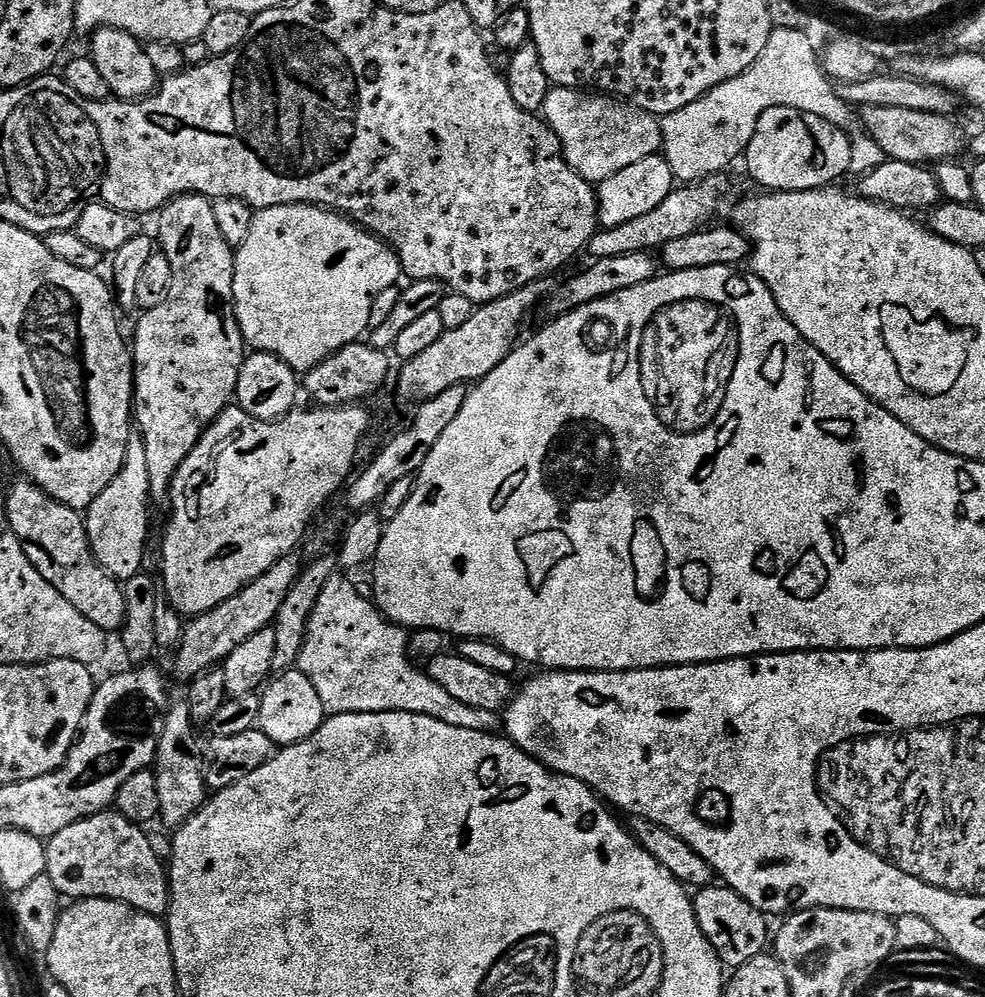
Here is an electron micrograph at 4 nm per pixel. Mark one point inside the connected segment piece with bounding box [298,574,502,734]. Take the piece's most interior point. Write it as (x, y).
(360, 663)

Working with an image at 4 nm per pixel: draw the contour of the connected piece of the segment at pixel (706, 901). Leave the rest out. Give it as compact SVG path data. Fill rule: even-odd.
M713 886L701 888L695 893L692 901L694 914L698 918L698 926L702 934L706 934L706 942L714 946L718 958L729 969L741 968L750 958L765 955L770 944L770 928L768 932L769 917L760 912L742 894L738 894L727 886ZM720 887L720 888L719 888Z

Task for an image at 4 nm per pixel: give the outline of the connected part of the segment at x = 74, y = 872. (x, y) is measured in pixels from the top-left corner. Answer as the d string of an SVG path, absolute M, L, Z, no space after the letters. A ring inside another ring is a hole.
M115 810L86 816L47 841L46 875L54 882L61 897L69 901L117 900L147 916L167 917L172 901L170 872L144 832L147 831L141 825L127 820Z

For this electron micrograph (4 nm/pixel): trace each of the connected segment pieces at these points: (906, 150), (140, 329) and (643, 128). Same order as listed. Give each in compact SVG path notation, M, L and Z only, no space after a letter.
M878 106L877 108L865 108L862 112L862 128L868 133L868 137L878 146L882 146L885 157L898 162L910 162L911 164L935 165L941 161L951 161L959 157L960 151L966 148L966 132L956 125L957 121L951 116L939 116L938 114L926 114L918 110L894 110L890 106Z
M199 194L178 196L165 204L158 213L160 219L159 247L170 258L174 269L174 286L170 298L162 306L143 313L136 324L136 341L130 344L134 365L134 424L146 446L150 462L150 490L152 500L167 501L172 479L182 462L212 421L233 403L238 386L238 374L246 355L244 335L238 326L234 302L234 270L236 254L218 230L213 201Z
M549 87L542 109L546 123L554 130L564 151L564 160L593 186L661 151L661 121L633 104L607 94L580 88Z

